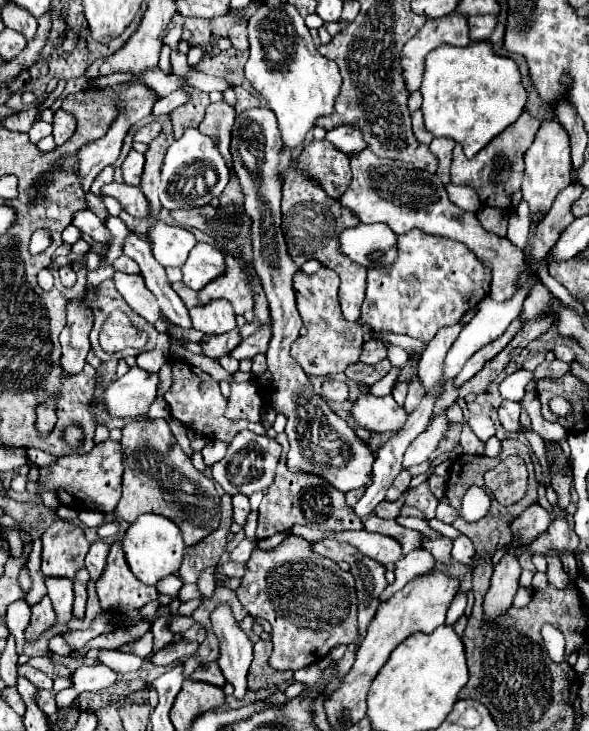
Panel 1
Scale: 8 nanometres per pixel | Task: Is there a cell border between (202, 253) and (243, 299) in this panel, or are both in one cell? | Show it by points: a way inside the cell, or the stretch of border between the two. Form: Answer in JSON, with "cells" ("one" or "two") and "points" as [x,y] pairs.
{"cells":"two","points":[[182,281],[193,290],[202,290],[202,287],[205,287],[211,280],[221,276],[225,271],[224,253]]}

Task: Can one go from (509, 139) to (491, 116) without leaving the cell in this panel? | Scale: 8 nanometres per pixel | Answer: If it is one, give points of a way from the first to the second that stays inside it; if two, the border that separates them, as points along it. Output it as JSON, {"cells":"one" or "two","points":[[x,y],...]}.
{"cells":"two","points":[[489,145],[493,138],[496,138],[503,130],[512,126],[513,122],[516,122],[518,118]]}

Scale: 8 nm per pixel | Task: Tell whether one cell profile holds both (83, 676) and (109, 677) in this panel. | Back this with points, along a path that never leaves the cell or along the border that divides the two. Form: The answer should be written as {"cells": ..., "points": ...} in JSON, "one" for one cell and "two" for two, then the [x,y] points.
{"cells":"one","points":[[96,674]]}

